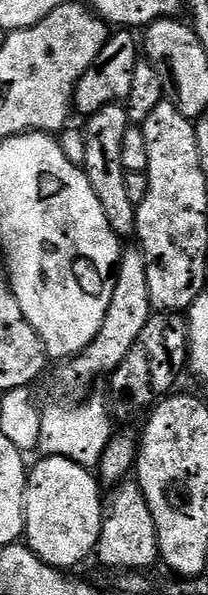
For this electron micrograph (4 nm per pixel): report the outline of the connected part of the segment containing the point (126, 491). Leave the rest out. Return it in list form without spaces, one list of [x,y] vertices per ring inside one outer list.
[[[124,480],[113,486],[109,493],[96,550],[99,563],[110,569],[126,569],[122,571],[146,571],[142,569],[150,569],[154,564],[157,566],[160,558],[156,523],[152,519],[148,499],[144,499],[144,491],[138,486],[137,480]]]

